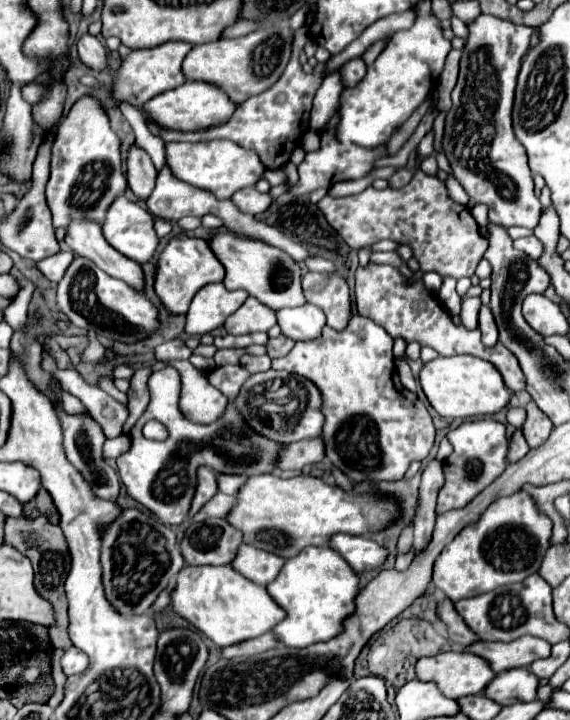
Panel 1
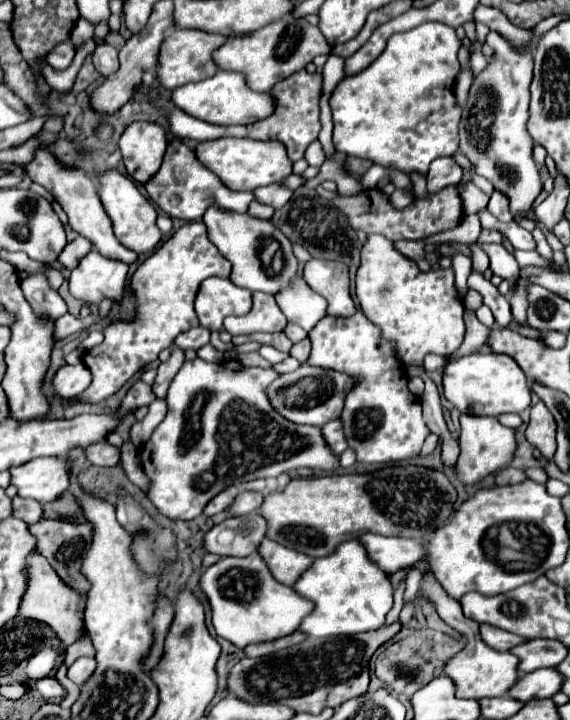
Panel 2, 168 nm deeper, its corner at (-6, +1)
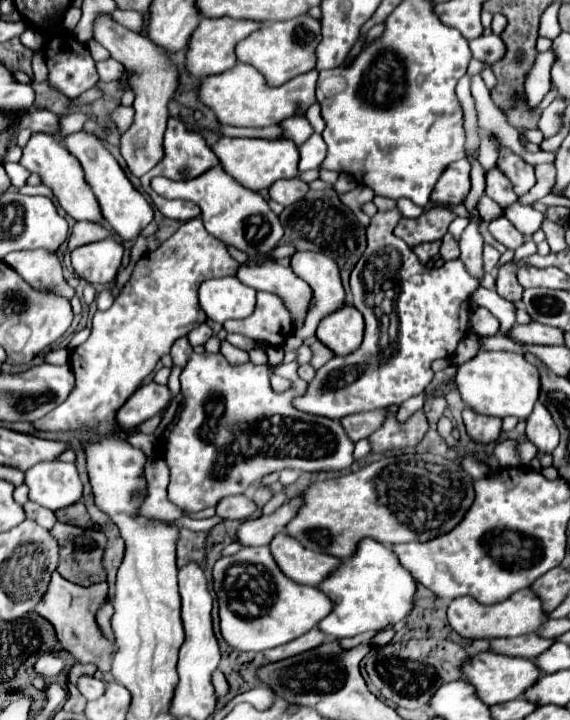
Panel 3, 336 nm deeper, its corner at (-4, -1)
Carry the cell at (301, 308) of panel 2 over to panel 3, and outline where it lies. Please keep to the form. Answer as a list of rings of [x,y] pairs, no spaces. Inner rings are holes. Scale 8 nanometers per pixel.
[[[276,261],[262,265],[240,265],[236,277],[256,291],[270,291],[278,295],[286,303],[294,327],[300,329],[304,325],[304,317],[312,301],[312,289],[298,275],[294,275],[290,267],[282,267]]]

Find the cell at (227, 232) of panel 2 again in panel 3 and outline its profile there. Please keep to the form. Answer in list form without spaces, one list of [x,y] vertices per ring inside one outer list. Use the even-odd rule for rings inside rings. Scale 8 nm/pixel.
[[[222,167],[210,169],[206,175],[200,175],[196,179],[188,181],[172,181],[166,177],[152,179],[150,183],[158,195],[166,199],[182,197],[194,201],[202,209],[202,223],[210,235],[218,237],[230,247],[236,247],[238,251],[244,251],[248,255],[246,263],[252,261],[274,261],[272,251],[278,247],[278,241],[284,235],[284,229],[278,221],[278,217],[270,211],[268,203],[262,199],[260,193],[250,191],[236,183],[228,173],[222,171]]]

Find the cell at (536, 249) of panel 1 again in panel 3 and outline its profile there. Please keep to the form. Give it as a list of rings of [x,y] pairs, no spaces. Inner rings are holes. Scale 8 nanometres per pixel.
[[[496,219],[490,223],[490,233],[496,241],[506,245],[508,249],[518,249],[526,243],[526,235],[522,235],[514,225],[510,225],[508,219]]]

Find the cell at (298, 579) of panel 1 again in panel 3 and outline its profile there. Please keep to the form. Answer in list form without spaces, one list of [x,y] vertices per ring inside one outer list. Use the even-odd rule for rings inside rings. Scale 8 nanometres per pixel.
[[[362,539],[362,543],[358,543],[358,551],[350,559],[342,559],[338,571],[328,575],[318,589],[334,603],[334,611],[318,623],[318,629],[334,639],[344,639],[356,637],[364,631],[378,631],[404,619],[412,609],[416,581],[410,571],[400,565],[390,547],[374,539]]]

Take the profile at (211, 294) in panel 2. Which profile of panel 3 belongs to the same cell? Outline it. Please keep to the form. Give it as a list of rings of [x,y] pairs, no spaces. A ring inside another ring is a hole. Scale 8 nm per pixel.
[[[238,277],[208,279],[198,289],[200,307],[208,321],[224,323],[228,319],[244,319],[254,311],[256,291]]]

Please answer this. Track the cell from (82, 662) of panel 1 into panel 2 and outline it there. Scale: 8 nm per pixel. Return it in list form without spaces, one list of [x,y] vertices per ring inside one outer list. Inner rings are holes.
[[[80,657],[80,659],[68,669],[68,677],[70,677],[78,687],[82,687],[82,685],[90,679],[90,675],[94,673],[94,669],[96,669],[96,661],[94,661],[94,659]]]

